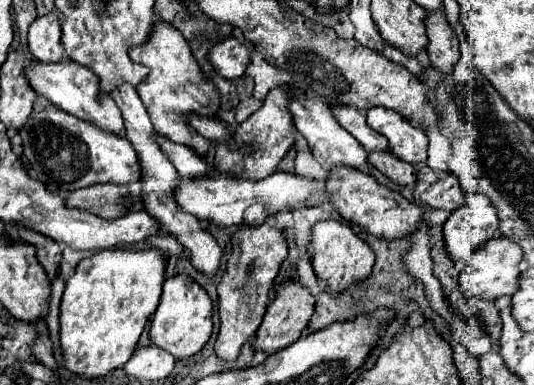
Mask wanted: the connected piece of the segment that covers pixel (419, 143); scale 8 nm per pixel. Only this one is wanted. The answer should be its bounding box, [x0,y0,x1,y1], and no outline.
[367,107,427,163]

